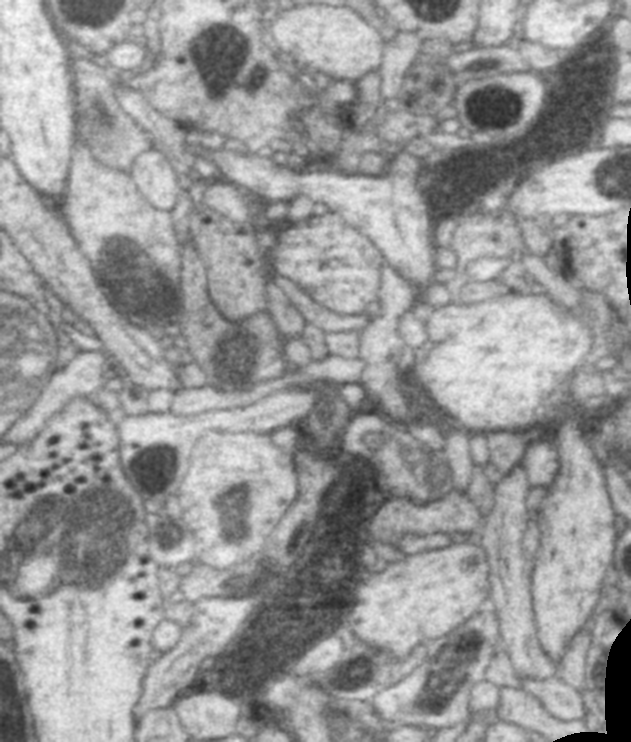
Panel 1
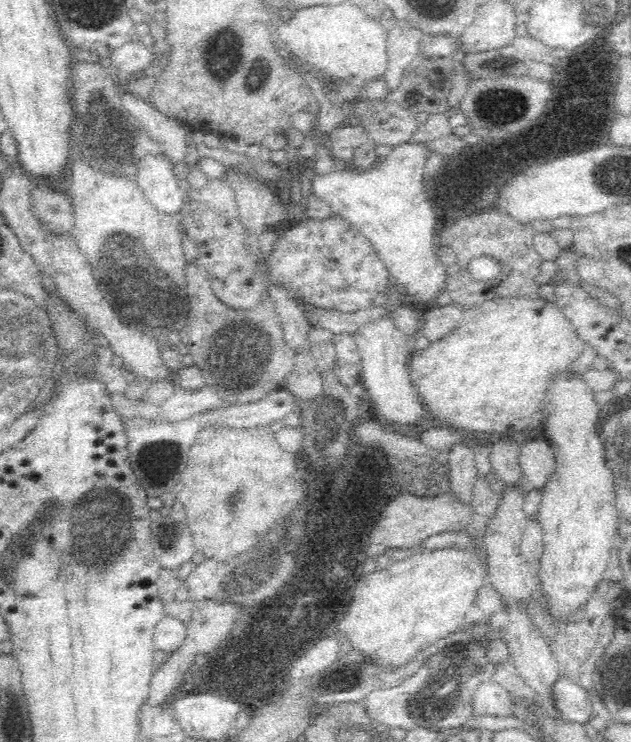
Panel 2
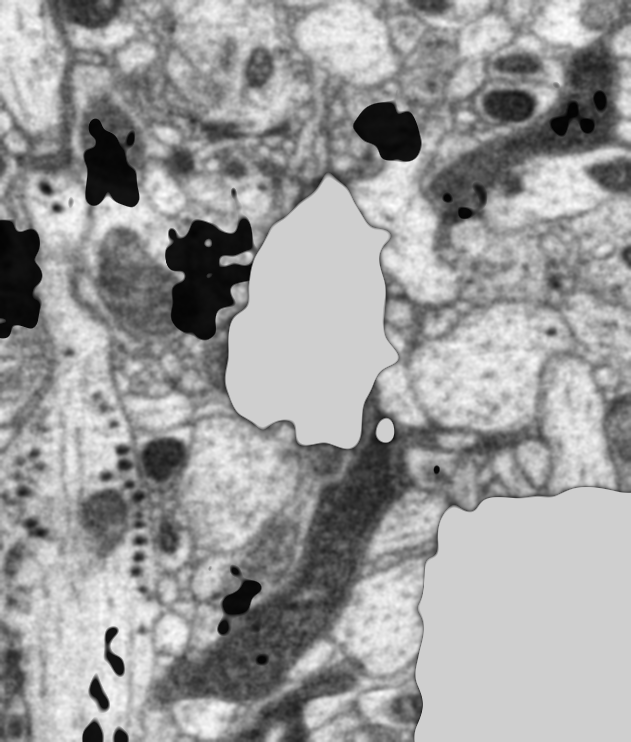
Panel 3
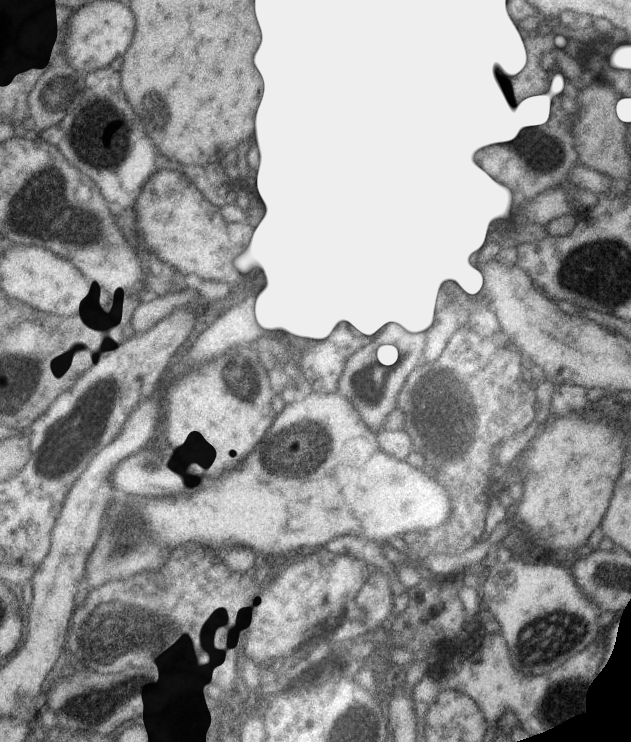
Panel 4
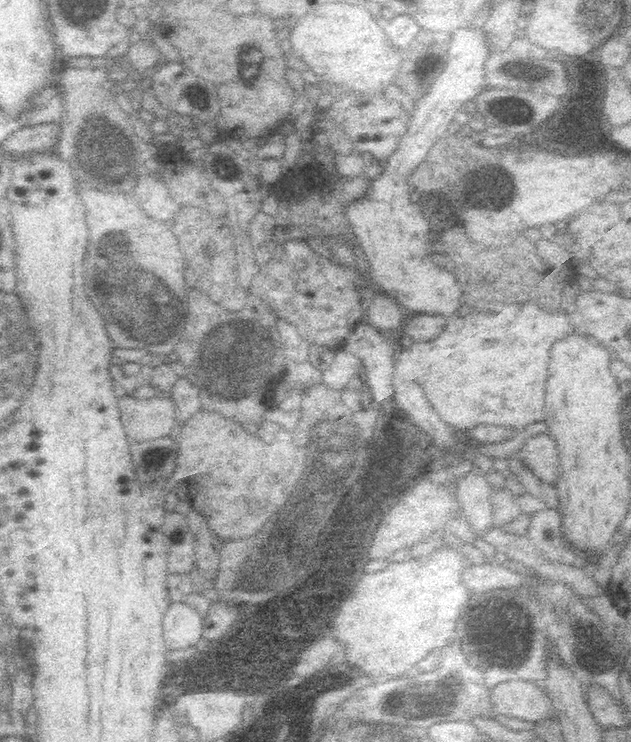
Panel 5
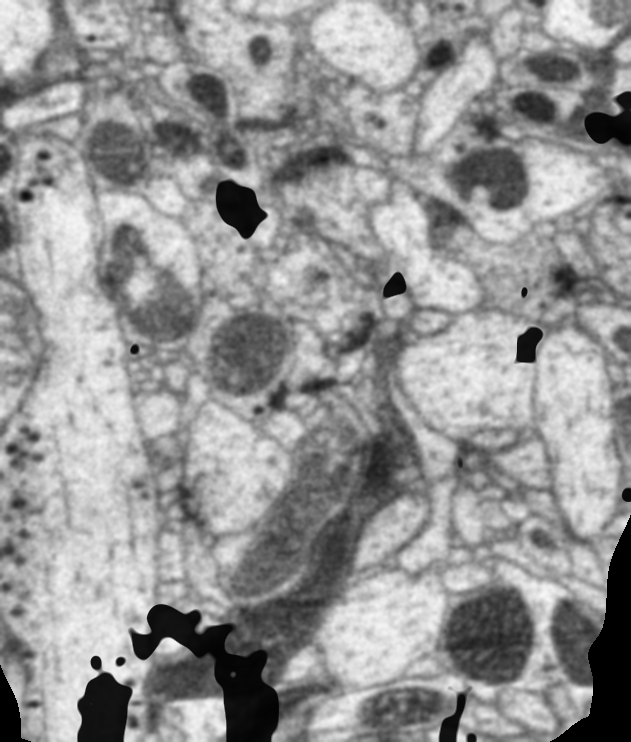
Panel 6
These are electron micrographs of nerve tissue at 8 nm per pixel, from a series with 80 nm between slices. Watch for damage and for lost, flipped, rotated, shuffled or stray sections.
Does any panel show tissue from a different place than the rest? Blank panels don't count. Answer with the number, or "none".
4

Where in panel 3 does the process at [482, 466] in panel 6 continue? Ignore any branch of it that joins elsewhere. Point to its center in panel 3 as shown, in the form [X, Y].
[534, 457]

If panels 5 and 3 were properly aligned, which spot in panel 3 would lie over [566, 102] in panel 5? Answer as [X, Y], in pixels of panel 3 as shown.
[576, 96]

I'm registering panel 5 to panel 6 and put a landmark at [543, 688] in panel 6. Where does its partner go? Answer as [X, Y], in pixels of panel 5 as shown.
[553, 682]

